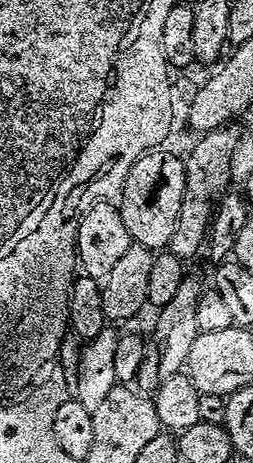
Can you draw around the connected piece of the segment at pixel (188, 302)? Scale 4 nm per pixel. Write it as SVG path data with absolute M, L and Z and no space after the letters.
M185 275L177 287L173 299L158 310L158 315L149 348L146 348L144 359L138 369L135 380L136 388L143 393L153 393L160 384L175 373L182 372L186 366L190 346L196 340L199 330L197 329L197 301L200 299L203 289L199 281L191 275Z

